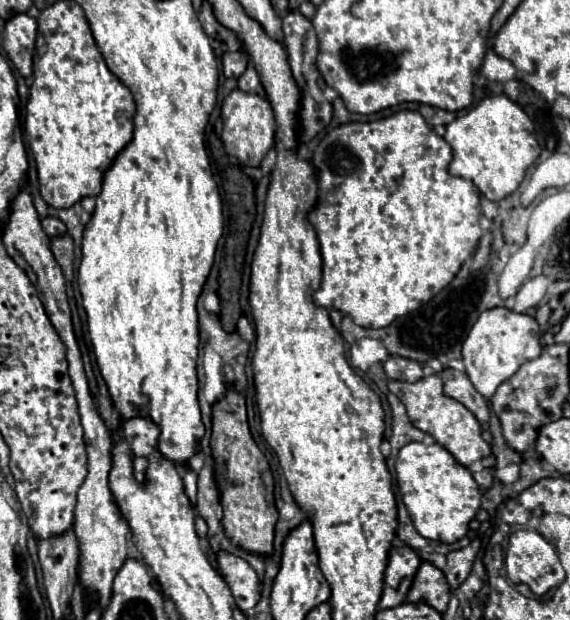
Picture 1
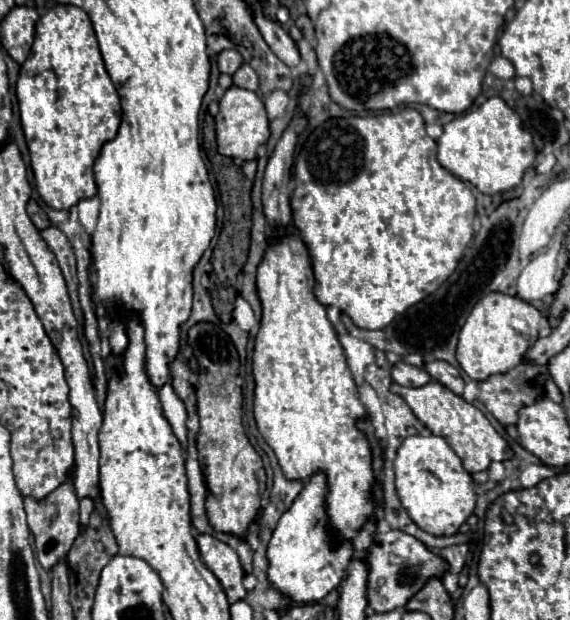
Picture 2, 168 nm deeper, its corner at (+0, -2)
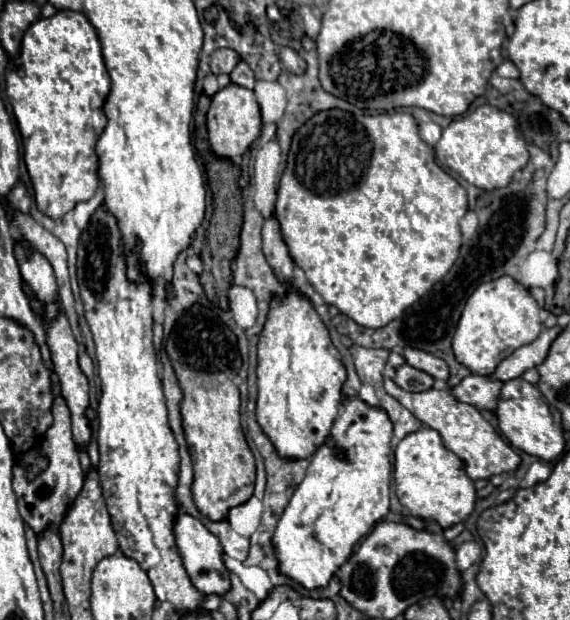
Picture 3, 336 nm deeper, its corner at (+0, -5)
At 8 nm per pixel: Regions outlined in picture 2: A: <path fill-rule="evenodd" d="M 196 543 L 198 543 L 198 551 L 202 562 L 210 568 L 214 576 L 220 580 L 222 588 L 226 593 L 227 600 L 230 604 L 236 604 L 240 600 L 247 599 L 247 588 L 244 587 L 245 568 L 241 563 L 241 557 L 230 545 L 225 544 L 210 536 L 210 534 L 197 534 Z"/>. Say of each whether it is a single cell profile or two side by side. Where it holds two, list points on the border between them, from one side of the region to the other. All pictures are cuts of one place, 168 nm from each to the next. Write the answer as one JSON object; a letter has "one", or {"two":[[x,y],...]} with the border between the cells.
{"A":"one"}

